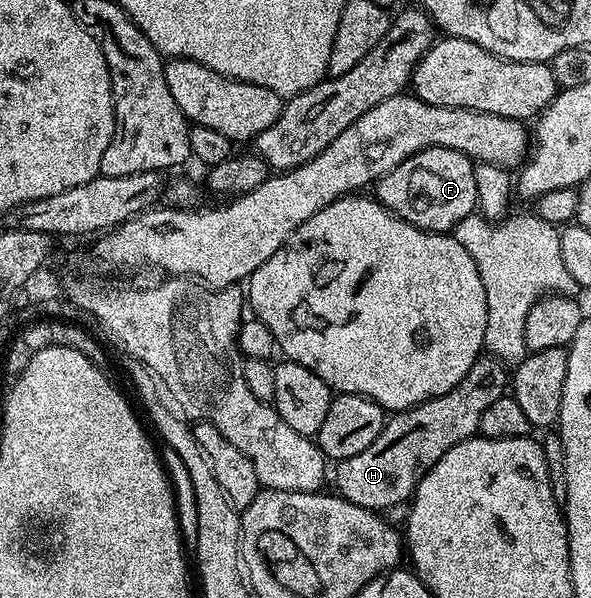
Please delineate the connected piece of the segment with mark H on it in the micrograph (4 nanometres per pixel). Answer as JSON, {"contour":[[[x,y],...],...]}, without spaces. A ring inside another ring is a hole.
{"contour":[[[489,354],[479,356],[472,370],[468,370],[468,374],[464,374],[464,378],[460,378],[460,382],[456,382],[456,386],[448,390],[448,394],[440,394],[436,398],[425,400],[423,404],[416,405],[415,408],[408,408],[405,412],[391,415],[380,430],[376,442],[372,442],[368,450],[360,450],[360,454],[352,454],[352,458],[337,461],[335,468],[338,469],[335,472],[333,469],[332,472],[332,480],[334,476],[334,484],[338,487],[335,488],[337,495],[343,496],[356,506],[375,510],[385,510],[397,503],[409,501],[414,495],[414,489],[424,478],[424,474],[432,470],[432,466],[436,466],[436,462],[440,462],[440,458],[444,458],[444,454],[448,454],[452,446],[470,439],[478,432],[484,410],[488,410],[488,406],[492,406],[492,402],[496,402],[496,398],[500,398],[507,388],[507,365],[495,360]]]}

